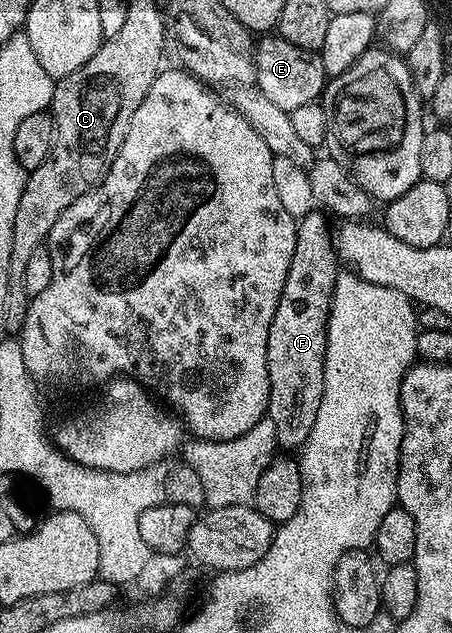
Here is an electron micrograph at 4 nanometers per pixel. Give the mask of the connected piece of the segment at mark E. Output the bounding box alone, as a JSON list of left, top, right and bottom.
[254,33,329,113]

